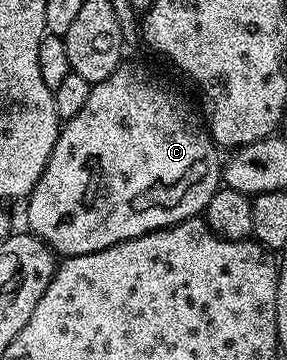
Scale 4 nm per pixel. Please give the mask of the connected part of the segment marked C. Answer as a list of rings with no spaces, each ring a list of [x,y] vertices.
[[[121,66],[110,78],[92,85],[86,106],[61,127],[44,173],[26,198],[31,235],[43,240],[53,253],[67,258],[106,250],[130,238],[199,217],[222,184],[219,154],[211,132],[182,97],[167,92],[146,73]]]

